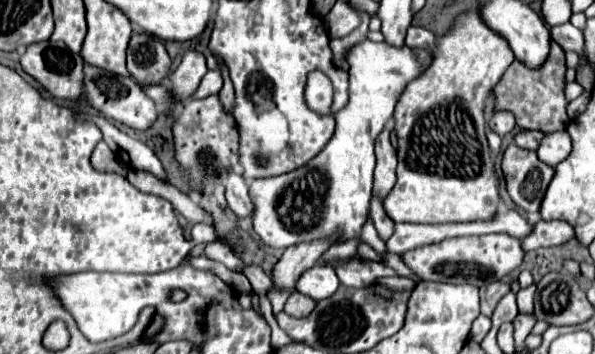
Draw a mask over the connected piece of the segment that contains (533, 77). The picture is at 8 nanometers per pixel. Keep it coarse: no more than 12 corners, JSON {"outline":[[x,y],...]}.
{"outline":[[552,40],[538,70],[514,60],[494,110],[522,130],[568,126],[564,50]]}

